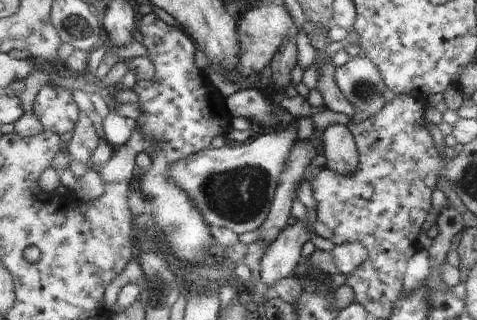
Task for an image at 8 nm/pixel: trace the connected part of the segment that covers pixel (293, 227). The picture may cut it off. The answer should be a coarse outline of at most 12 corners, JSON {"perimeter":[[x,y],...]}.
{"perimeter":[[292,220],[260,261],[272,288],[295,276],[301,249],[311,241],[307,223]]}

